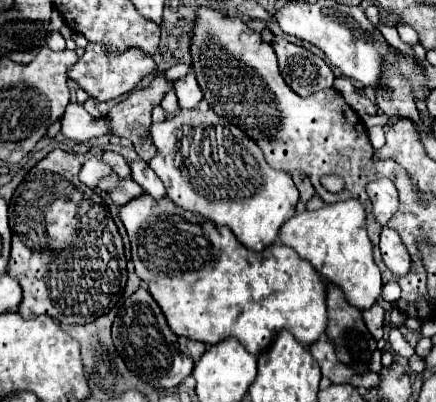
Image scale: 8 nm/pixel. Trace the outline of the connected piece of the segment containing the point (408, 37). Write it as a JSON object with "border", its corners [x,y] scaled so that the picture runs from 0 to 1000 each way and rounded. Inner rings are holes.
{"border":[[[922,57],[922,62],[913,62],[908,72],[913,72],[913,87],[917,87],[917,97],[922,97],[927,107],[936,107],[940,117],[959,112],[959,102],[963,102],[963,97],[959,97],[959,82],[954,82],[940,62],[927,62],[927,57]]]}

